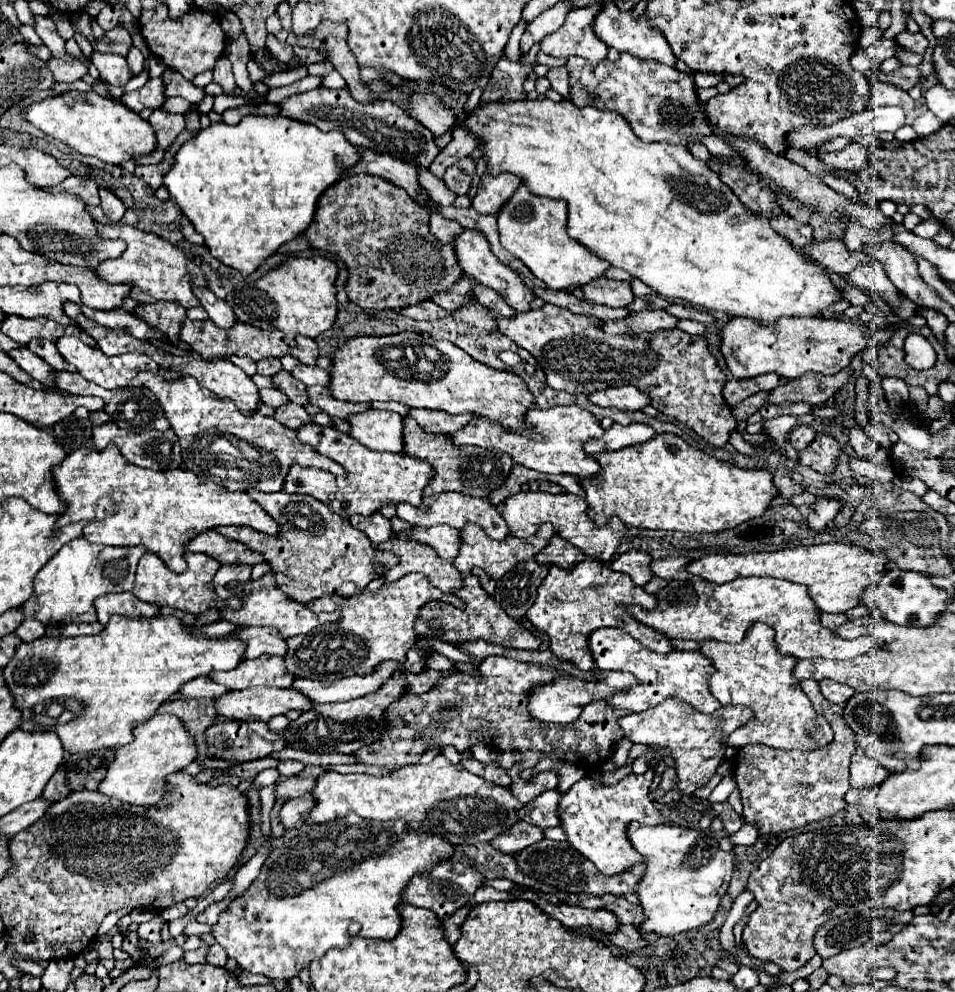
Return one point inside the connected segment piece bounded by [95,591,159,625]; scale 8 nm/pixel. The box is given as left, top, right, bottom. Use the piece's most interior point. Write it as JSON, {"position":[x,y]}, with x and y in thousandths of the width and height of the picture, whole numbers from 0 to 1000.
{"position":[131,608]}

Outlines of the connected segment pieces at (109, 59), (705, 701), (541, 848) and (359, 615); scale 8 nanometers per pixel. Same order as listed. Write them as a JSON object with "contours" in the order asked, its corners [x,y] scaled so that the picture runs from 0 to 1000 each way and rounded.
{"contours":[[[[97,51],[97,55],[93,59],[104,70],[106,80],[112,82],[112,84],[116,84],[116,86],[131,86],[137,80],[137,72],[133,68],[131,57]]],[[[625,634],[617,640],[615,648],[626,674],[659,677],[669,686],[669,691],[663,691],[659,697],[642,699],[640,703],[634,705],[634,709],[642,715],[673,717],[680,715],[682,711],[688,711],[688,707],[694,707],[696,703],[711,703],[713,707],[726,711],[734,719],[747,719],[749,715],[755,713],[755,709],[745,701],[740,689],[745,680],[745,668],[730,656],[703,656],[688,660],[675,654],[652,634]]],[[[566,846],[558,852],[554,852],[552,856],[541,858],[539,862],[541,874],[548,876],[550,882],[564,886],[577,894],[585,894],[592,900],[615,900],[615,902],[654,902],[654,900],[663,900],[665,892],[669,888],[669,884],[673,882],[673,872],[665,872],[648,882],[629,882],[608,860],[604,860],[602,856],[598,856],[598,852],[594,852],[594,848],[577,848],[577,846]]],[[[426,578],[426,582],[420,582],[414,588],[405,588],[393,598],[361,602],[355,610],[355,626],[334,630],[334,634],[328,634],[326,638],[301,644],[298,672],[307,682],[351,686],[365,680],[384,680],[403,664],[424,668],[426,654],[437,648],[432,624],[437,622],[441,610],[453,604],[485,614],[485,606],[481,602],[476,602],[474,598],[462,598],[453,590],[447,590],[447,582],[443,582],[441,578]]]]}

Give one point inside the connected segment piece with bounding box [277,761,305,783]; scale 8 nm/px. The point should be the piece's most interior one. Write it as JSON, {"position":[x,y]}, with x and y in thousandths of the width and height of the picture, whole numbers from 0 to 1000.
{"position":[301,774]}

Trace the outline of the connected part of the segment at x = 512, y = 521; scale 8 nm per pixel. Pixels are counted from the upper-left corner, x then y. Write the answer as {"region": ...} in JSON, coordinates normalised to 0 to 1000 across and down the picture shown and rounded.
{"region":[[[543,495],[539,499],[533,499],[527,505],[525,521],[529,523],[529,527],[533,531],[533,539],[537,539],[537,541],[556,541],[556,539],[560,539],[560,535],[564,533],[566,527],[577,527],[581,531],[581,535],[590,543],[594,543],[600,551],[604,551],[613,559],[627,561],[629,566],[636,568],[642,561],[642,557],[646,555],[646,549],[648,549],[650,541],[654,539],[657,531],[648,523],[638,523],[636,529],[631,529],[627,533],[613,519],[613,513],[615,513],[613,505],[604,499],[598,499],[598,497],[575,499],[575,497],[569,497],[569,495]]]}

